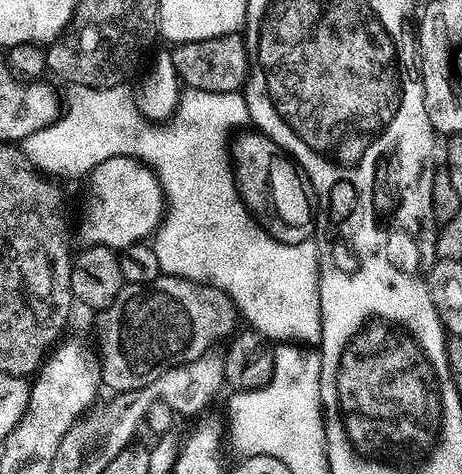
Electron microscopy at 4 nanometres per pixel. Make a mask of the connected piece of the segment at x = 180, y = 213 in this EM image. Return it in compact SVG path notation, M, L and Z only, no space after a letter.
M69 86L68 91L64 93L64 103L68 105L68 109L50 123L48 126L29 134L22 143L21 148L23 155L33 167L37 167L43 174L52 177L74 177L82 175L89 176L92 169L96 169L96 165L100 165L100 161L108 161L108 157L124 157L130 155L133 159L140 160L146 166L152 168L154 174L162 185L162 191L166 194L168 204L168 218L165 223L158 228L152 239L152 246L156 253L156 261L160 261L160 269L162 274L171 275L177 279L187 279L193 283L207 283L210 287L220 289L224 293L230 295L230 300L238 307L239 316L243 320L246 319L251 328L257 331L263 339L267 341L289 341L295 345L314 345L321 340L322 337L322 318L320 317L320 303L318 301L318 245L317 242L307 241L305 243L282 243L278 239L270 236L262 224L251 215L250 210L246 208L246 202L242 200L242 194L238 192L238 182L234 179L234 163L232 162L232 137L230 134L241 132L242 126L250 123L250 114L248 113L248 105L246 104L246 96L242 91L233 91L232 93L208 93L207 91L195 91L193 89L185 90L181 94L181 100L178 108L169 125L149 125L147 120L143 118L138 111L135 103L135 92L129 91L129 86L120 87L76 87Z

